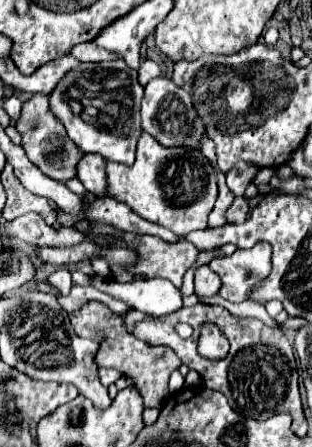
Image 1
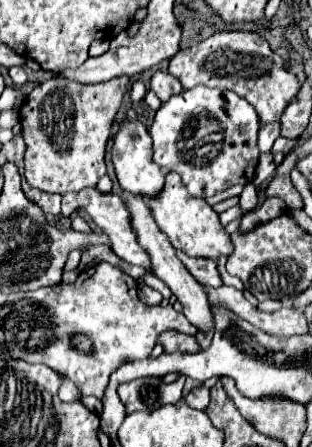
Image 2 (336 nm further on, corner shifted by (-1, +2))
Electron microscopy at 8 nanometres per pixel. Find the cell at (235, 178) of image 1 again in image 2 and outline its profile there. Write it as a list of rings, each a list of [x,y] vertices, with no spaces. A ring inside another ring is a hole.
[[[280,120],[276,122],[270,122],[270,124],[260,124],[260,138],[258,138],[258,144],[260,144],[260,152],[270,152],[274,140],[280,136]]]

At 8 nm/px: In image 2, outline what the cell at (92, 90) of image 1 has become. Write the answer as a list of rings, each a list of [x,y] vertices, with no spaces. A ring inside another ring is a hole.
[[[124,120],[120,124],[120,132],[114,138],[112,162],[114,162],[116,176],[118,176],[118,182],[120,182],[122,190],[126,190],[134,196],[152,198],[152,196],[158,196],[160,190],[164,188],[166,174],[152,158],[152,138],[146,130],[146,124],[142,124],[140,120]]]

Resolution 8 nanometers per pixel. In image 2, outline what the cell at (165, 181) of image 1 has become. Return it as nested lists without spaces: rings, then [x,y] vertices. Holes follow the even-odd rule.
[[[170,172],[166,176],[166,184],[164,190],[160,192],[158,198],[148,200],[152,216],[158,224],[158,228],[168,236],[168,242],[176,248],[182,250],[188,256],[194,258],[220,258],[220,256],[228,256],[232,254],[232,240],[230,234],[224,232],[224,226],[218,218],[218,214],[212,210],[212,206],[206,204],[204,198],[194,198],[182,184],[180,176],[176,176],[174,172]]]

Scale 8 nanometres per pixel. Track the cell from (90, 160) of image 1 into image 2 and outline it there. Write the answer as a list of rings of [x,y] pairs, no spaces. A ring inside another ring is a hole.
[[[122,192],[122,198],[124,202],[128,204],[128,210],[132,212],[132,224],[134,224],[134,230],[136,230],[136,236],[140,240],[140,246],[144,250],[150,252],[152,256],[152,270],[154,274],[168,284],[168,288],[172,290],[172,294],[178,298],[178,302],[182,304],[182,312],[184,316],[188,318],[188,322],[192,322],[192,326],[196,326],[200,332],[210,332],[212,328],[212,310],[210,310],[210,304],[208,304],[208,296],[206,296],[206,288],[194,280],[194,276],[186,270],[186,266],[178,260],[176,256],[176,250],[172,248],[172,244],[168,244],[168,238],[160,232],[160,228],[156,226],[152,214],[150,214],[150,208],[146,204],[144,198],[140,196],[128,196],[126,192]]]

